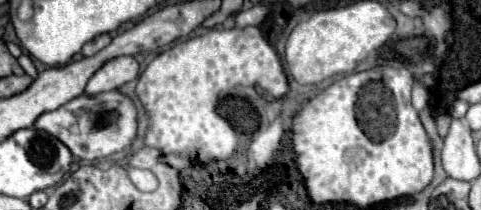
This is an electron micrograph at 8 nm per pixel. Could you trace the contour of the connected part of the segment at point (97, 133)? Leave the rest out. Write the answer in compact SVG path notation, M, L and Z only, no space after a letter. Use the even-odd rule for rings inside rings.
M109 90L101 94L81 94L53 112L45 112L37 118L35 128L59 138L73 156L81 160L97 160L115 152L131 150L137 138L137 108L133 100L121 90Z

